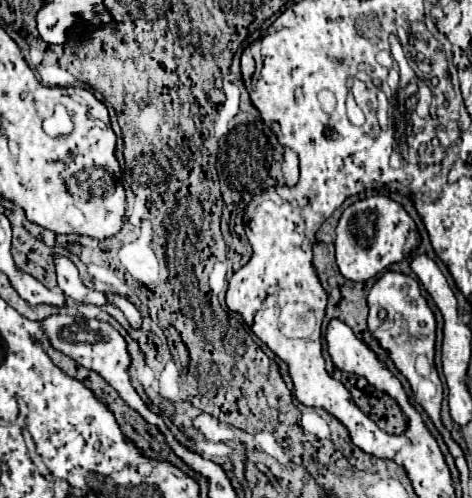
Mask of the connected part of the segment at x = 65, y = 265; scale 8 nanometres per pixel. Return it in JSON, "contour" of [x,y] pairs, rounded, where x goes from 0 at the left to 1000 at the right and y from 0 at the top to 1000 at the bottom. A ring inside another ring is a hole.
{"contour":[[[133,510],[112,514],[117,538],[121,538],[121,570],[133,582],[138,594],[155,598],[163,606],[216,614],[225,610],[225,596],[218,588],[184,578],[167,558],[163,534]]]}

